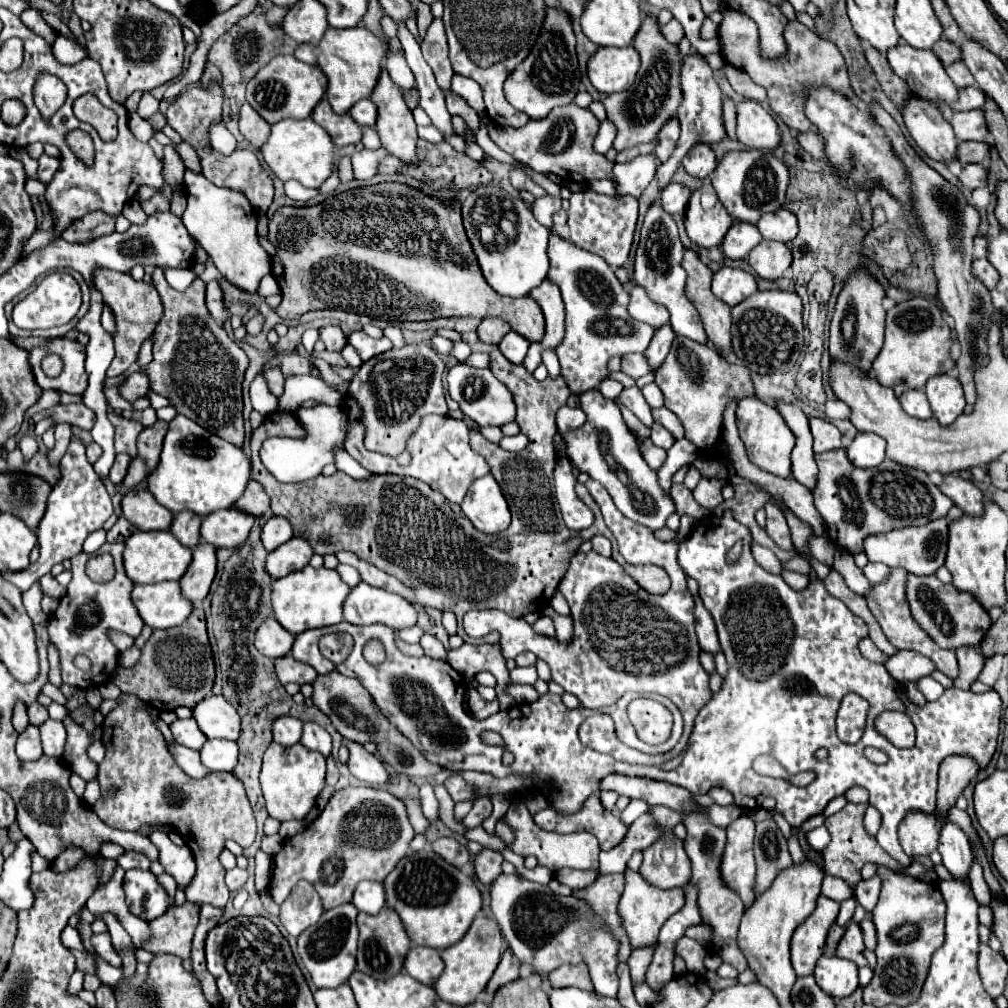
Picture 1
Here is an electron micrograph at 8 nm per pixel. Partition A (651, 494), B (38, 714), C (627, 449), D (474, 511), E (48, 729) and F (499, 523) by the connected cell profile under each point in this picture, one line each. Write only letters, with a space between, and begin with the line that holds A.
A C
B
D F
E

